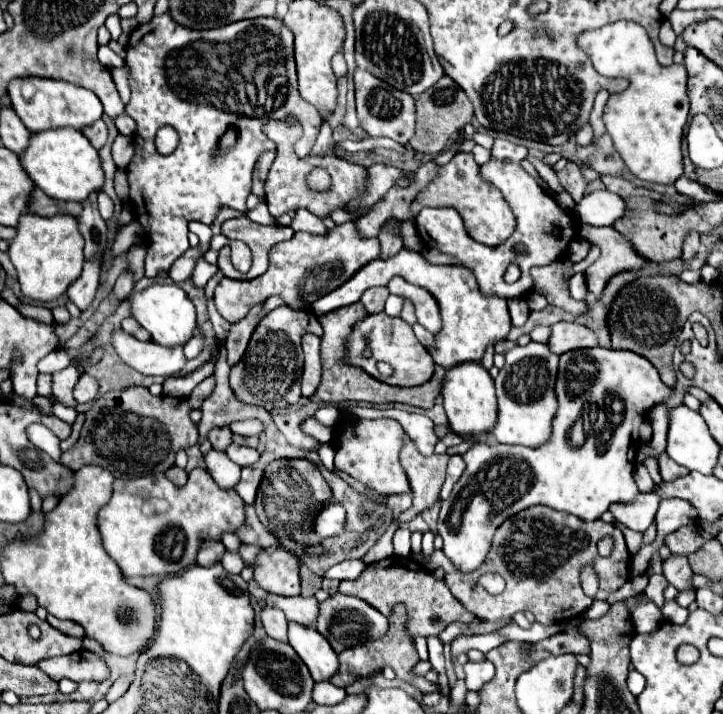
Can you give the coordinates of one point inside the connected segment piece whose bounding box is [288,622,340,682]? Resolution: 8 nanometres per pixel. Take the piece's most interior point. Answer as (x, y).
(311, 646)

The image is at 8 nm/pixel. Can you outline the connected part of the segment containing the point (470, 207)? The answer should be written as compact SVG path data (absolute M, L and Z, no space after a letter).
M456 152L454 158L442 166L440 170L440 176L436 180L432 180L410 204L410 214L412 218L410 220L398 220L398 218L390 218L384 222L384 230L392 230L392 232L398 232L402 242L404 242L404 248L420 252L422 250L422 240L416 238L416 228L414 228L414 220L418 216L418 212L422 208L428 208L428 206L452 206L456 208L462 218L464 218L464 226L466 226L466 232L476 240L476 242L482 242L486 246L498 246L502 242L506 242L510 238L510 234L514 232L516 228L516 218L508 206L508 202L502 198L502 194L482 182L480 174L478 174L478 164L474 160L474 156L470 152Z

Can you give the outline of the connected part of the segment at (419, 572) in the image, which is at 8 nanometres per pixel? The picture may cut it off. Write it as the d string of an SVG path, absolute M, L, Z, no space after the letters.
M390 556L390 558L384 558L380 562L368 564L358 580L352 580L352 582L342 580L340 592L366 600L370 606L374 606L386 618L392 614L394 604L404 604L406 614L408 614L406 630L412 638L438 636L450 622L466 622L468 624L476 618L476 616L472 616L472 612L468 612L460 604L460 600L456 600L456 596L452 596L452 592L444 584L444 578L442 580L434 578L434 574L424 570L414 558Z

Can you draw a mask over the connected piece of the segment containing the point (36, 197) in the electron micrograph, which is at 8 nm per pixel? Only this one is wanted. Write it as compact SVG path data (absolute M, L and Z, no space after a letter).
M38 188L32 192L32 206L28 208L34 214L40 216L54 216L54 214L72 214L74 218L80 218L82 212L82 204L80 202L64 202L64 200L52 200L50 196L46 196L44 192L40 192Z

